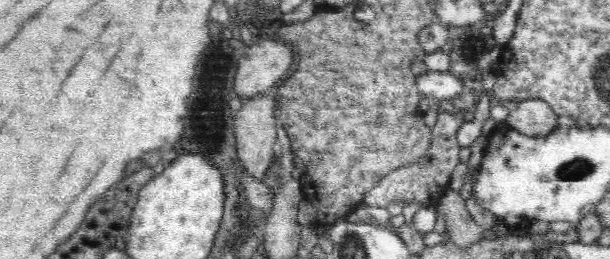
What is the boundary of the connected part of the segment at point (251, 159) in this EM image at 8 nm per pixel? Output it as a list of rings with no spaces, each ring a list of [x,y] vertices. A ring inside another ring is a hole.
[[[273,92],[248,99],[235,114],[234,134],[238,160],[246,172],[256,181],[265,181],[267,173],[272,168],[277,154],[276,97]]]

